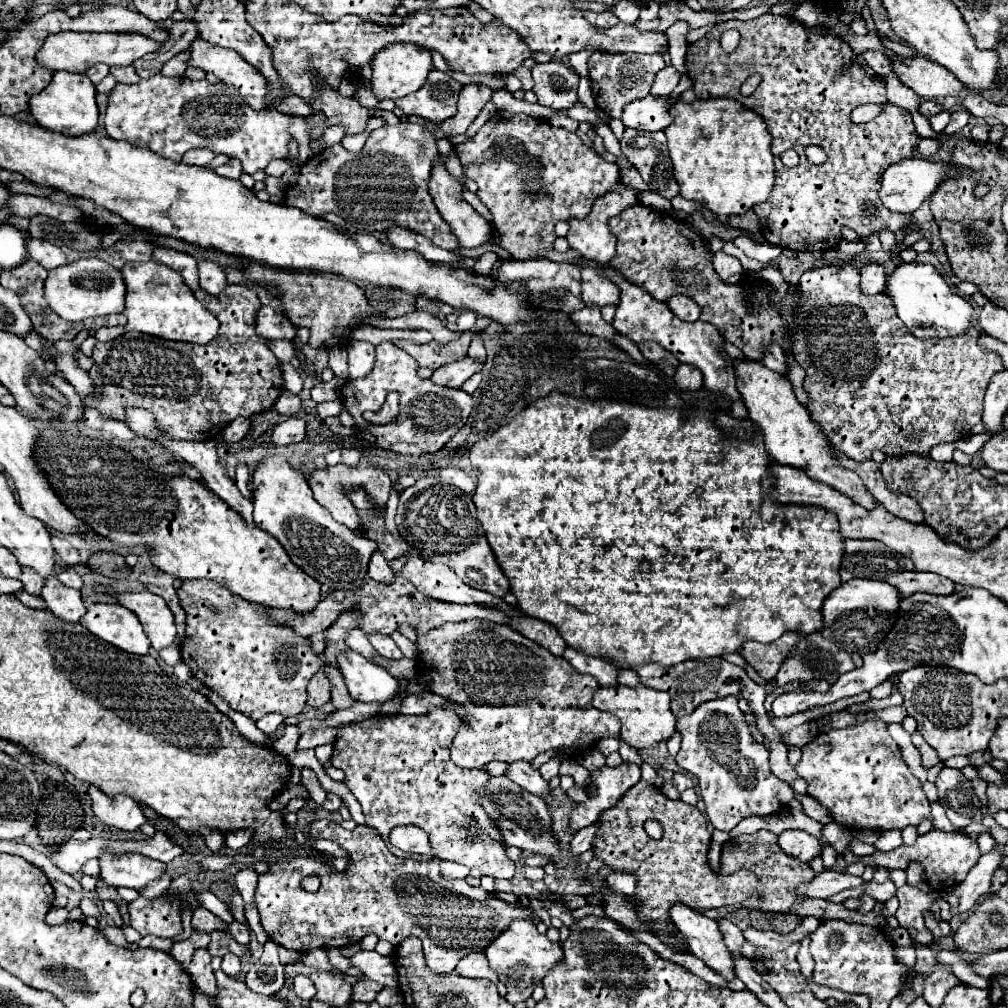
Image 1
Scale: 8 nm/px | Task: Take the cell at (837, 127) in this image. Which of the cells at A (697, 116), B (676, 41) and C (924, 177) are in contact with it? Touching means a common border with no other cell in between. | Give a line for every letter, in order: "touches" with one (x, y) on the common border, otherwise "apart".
A: touches (766, 129)
B: touches (686, 58)
C: touches (880, 186)

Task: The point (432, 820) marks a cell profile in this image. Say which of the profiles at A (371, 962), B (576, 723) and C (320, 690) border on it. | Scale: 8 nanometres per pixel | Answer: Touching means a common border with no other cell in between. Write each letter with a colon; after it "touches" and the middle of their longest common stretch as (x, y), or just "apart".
A: apart
B: touches (449, 752)
C: apart

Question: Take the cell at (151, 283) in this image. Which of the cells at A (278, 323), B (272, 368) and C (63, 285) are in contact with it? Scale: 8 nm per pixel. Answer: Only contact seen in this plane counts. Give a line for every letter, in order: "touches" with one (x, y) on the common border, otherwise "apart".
A: apart
B: touches (185, 341)
C: touches (125, 288)

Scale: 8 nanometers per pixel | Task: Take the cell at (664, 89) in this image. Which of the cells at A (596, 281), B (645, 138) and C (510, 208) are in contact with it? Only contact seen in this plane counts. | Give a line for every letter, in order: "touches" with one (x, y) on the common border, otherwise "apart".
A: apart
B: apart
C: apart

